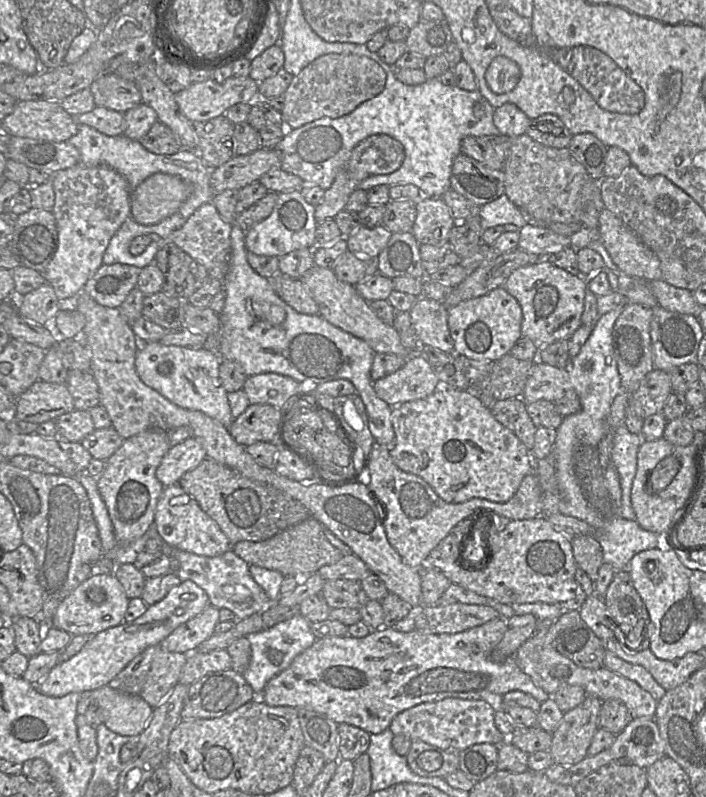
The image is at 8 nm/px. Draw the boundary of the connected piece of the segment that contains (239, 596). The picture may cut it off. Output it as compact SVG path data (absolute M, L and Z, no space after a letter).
M163 544L163 551L172 560L172 571L184 580L191 580L200 586L208 595L209 602L218 609L231 610L237 619L247 618L255 613L261 613L258 601L262 598L271 600L264 590L256 583L249 571L249 564L237 556L232 550L215 556L201 556L187 551L171 548Z

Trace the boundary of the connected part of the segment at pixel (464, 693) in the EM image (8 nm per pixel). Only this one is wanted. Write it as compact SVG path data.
M498 617L482 625L458 633L428 634L417 630L411 632L399 632L392 627L381 627L380 629L372 631L365 637L352 637L345 635L316 639L316 641L309 648L294 658L288 668L274 676L267 683L262 693L257 695L257 697L262 699L270 706L306 708L322 713L335 721L337 724L347 723L368 732L370 735L381 733L388 729L394 717L406 709L412 708L421 703L439 701L449 697L472 700L492 700L493 703L497 705L497 708L500 709L501 699L504 694L510 691L522 691L531 695L540 703L545 702L550 698L550 695L547 694L542 688L537 686L533 680L520 669L516 662L515 656L510 656L502 662L496 662L490 657L491 651L501 641L507 629L506 621L507 619Z

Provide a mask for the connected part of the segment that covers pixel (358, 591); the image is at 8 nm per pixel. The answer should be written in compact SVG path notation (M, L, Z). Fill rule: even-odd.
M327 580L320 594L331 609L361 609L369 600L357 580Z

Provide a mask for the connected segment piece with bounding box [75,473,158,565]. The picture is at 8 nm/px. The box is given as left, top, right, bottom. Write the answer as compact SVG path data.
M80 473L75 477L85 489L90 501L103 555L111 559L116 565L133 564L138 554L143 550L146 541L151 537L158 537L155 531L152 530L146 533L132 544L119 545L115 538L107 507L97 488L97 478L93 478L86 473Z

